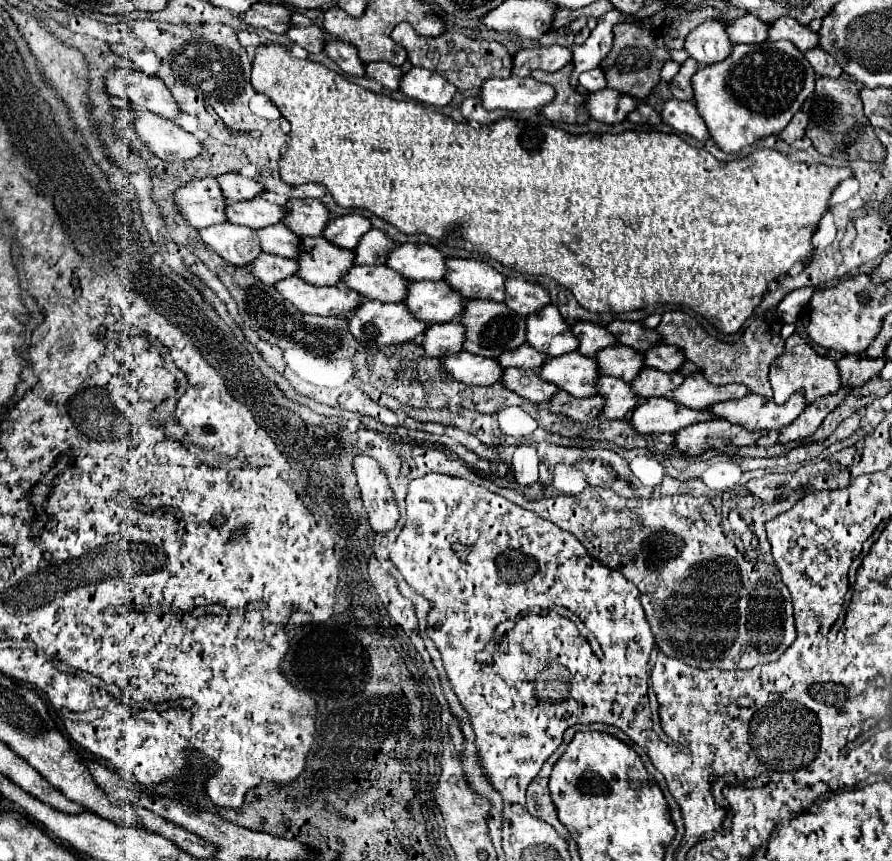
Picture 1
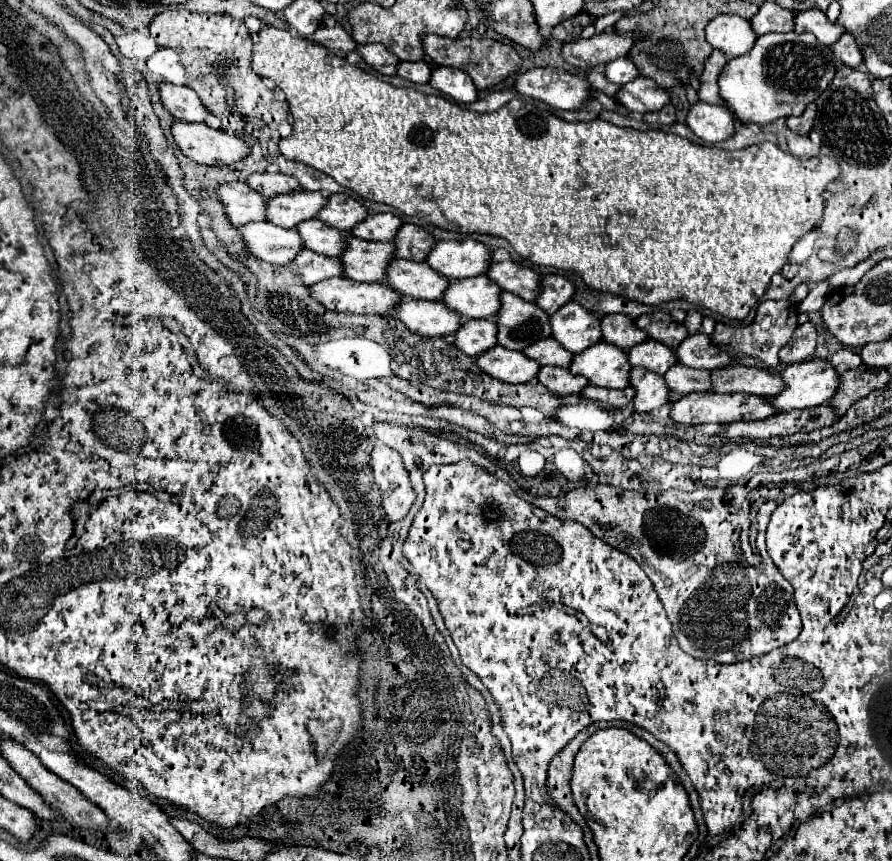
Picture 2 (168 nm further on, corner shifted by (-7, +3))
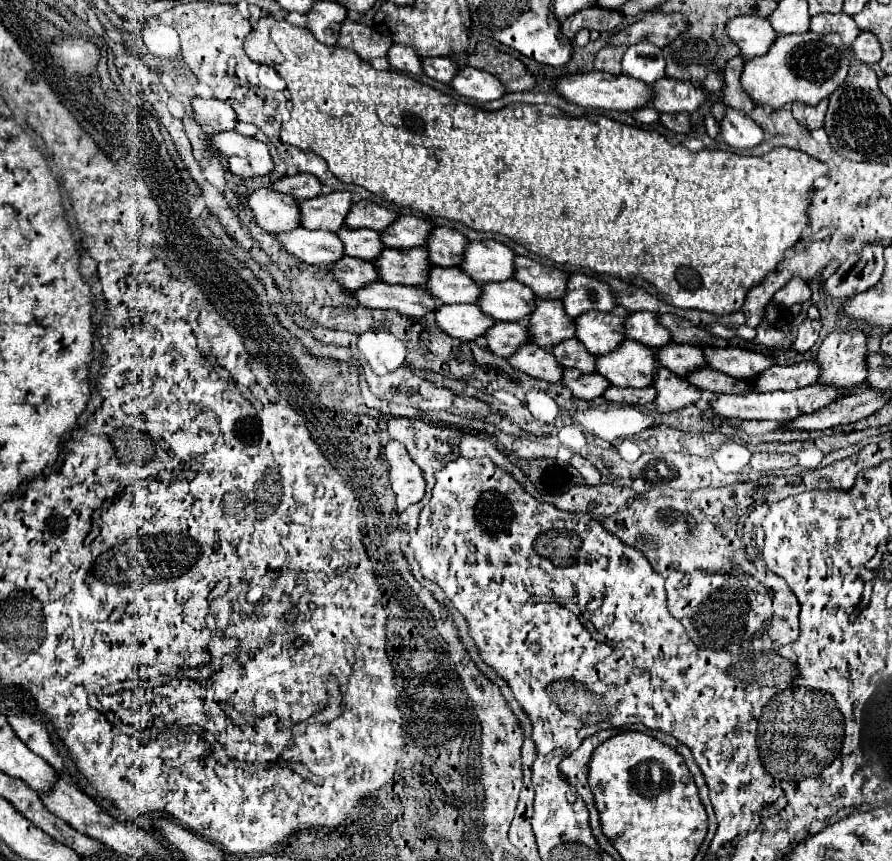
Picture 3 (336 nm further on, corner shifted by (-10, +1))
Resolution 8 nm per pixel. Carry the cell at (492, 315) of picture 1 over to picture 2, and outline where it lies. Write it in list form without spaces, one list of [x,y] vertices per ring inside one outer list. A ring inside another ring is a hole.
[[[510,292],[500,294],[500,308],[496,312],[496,324],[498,324],[498,346],[504,346],[508,350],[524,350],[526,346],[550,336],[548,314],[542,312],[542,308],[538,308],[534,302],[526,302]]]

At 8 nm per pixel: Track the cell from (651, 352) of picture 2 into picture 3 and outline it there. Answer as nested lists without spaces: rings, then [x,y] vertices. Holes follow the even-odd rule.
[[[667,344],[663,348],[659,348],[657,352],[657,360],[661,366],[669,368],[675,374],[687,376],[693,370],[701,370],[707,366],[705,356],[703,356],[703,346],[687,346],[687,344]]]

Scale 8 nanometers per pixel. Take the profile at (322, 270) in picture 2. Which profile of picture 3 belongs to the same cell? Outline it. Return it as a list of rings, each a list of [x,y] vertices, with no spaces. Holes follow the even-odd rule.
[[[349,256],[335,262],[331,266],[331,272],[335,274],[335,280],[351,292],[379,280],[379,274],[377,274],[377,268],[375,268],[373,262],[365,262],[365,260],[349,258]]]

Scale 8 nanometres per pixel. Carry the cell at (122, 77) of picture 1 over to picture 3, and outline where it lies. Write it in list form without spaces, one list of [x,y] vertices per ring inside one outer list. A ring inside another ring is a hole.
[[[193,98],[193,106],[195,106],[195,120],[203,126],[207,134],[235,130],[237,114],[229,104],[221,100]]]

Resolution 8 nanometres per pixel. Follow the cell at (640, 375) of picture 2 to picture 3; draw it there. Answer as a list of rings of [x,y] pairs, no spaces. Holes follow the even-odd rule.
[[[665,368],[657,370],[653,386],[657,388],[655,406],[659,412],[681,410],[685,406],[695,404],[701,398],[701,390],[697,390],[697,386],[689,384],[685,378],[677,376]]]

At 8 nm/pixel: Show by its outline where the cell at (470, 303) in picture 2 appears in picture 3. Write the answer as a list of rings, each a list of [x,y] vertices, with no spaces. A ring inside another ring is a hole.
[[[517,280],[487,282],[483,286],[483,296],[477,302],[479,308],[497,322],[519,322],[533,312],[533,302],[537,296],[529,286]]]

